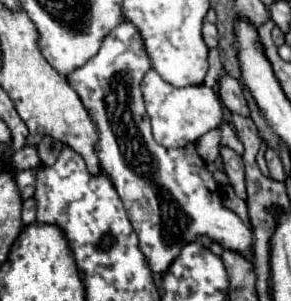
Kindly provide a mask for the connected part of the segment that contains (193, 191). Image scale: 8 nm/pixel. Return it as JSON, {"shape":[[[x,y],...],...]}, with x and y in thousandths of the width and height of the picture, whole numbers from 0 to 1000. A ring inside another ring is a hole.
{"shape":[[[426,66],[357,126],[344,173],[316,186],[275,233],[254,233],[234,252],[241,286],[261,299],[316,405],[330,412],[330,432],[344,452],[344,472],[337,472],[344,551],[364,571],[364,585],[385,598],[405,651],[426,671],[454,757],[474,777],[481,831],[495,837],[529,910],[557,910],[577,890],[577,870],[591,870],[591,857],[605,857],[605,844],[619,837],[619,817],[687,784],[715,784],[735,804],[749,804],[770,831],[818,837],[845,864],[866,864],[866,771],[797,698],[763,684],[756,638],[729,598],[729,578],[708,565],[708,545],[680,518],[667,478],[639,478],[632,492],[570,492],[529,465],[515,399],[509,399],[495,332],[488,332],[488,299],[481,299],[488,259],[515,226],[522,213],[495,159],[481,100],[454,73]]]}

